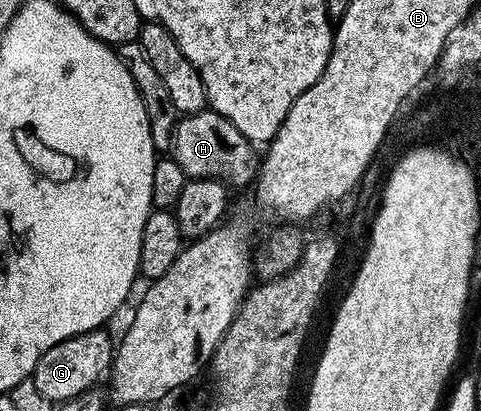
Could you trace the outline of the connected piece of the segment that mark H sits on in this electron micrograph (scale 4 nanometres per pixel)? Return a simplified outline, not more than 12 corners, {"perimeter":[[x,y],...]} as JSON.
{"perimeter":[[223,114],[182,115],[171,158],[191,180],[248,189],[258,153]]}

